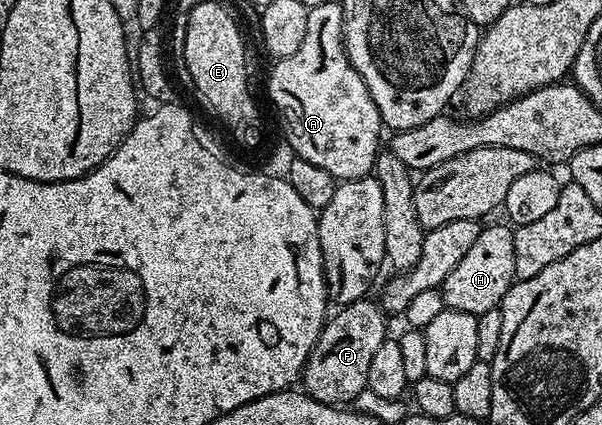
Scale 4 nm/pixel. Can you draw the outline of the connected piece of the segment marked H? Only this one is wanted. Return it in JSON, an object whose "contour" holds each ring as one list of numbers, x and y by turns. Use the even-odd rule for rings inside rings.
{"contour":[[486,225,475,244,471,244,467,256,463,256,463,260,451,268,451,276,447,276,447,280,443,280,439,287,448,309,479,315,500,307,503,296,515,281,513,230,505,226]]}

